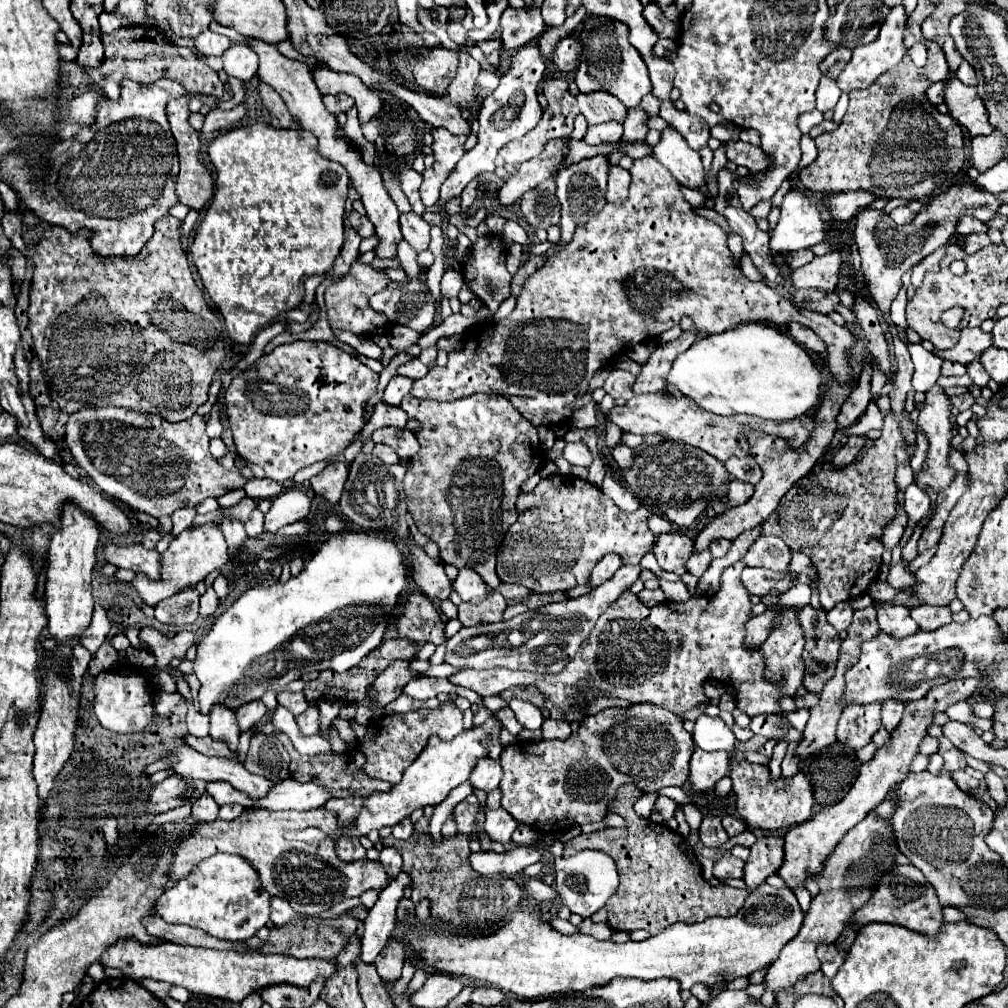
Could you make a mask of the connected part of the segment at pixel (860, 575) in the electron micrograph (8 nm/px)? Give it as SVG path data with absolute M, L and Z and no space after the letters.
M888 411L884 417L882 437L876 439L876 445L864 455L864 459L856 465L848 465L846 469L832 469L824 463L820 473L806 475L782 497L782 505L762 523L762 535L778 535L792 551L802 551L808 555L818 569L820 575L820 591L822 591L822 607L830 611L840 601L850 601L862 593L866 593L868 583L876 579L878 567L882 561L882 531L896 517L896 467L898 459L894 455L896 449L904 447L904 435L896 421L894 411Z

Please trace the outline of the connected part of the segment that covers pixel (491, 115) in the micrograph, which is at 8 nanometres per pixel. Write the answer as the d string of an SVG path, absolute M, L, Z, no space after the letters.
M522 47L518 49L512 59L510 59L510 69L500 77L500 85L494 93L490 93L484 103L482 103L482 109L480 109L480 115L478 115L478 143L474 145L474 149L466 151L466 155L458 161L456 169L452 171L452 175L444 181L442 189L440 189L440 199L438 199L438 205L442 211L438 213L430 213L426 211L422 215L422 219L428 223L428 225L442 225L442 217L444 217L444 207L450 199L454 199L458 193L462 193L462 189L482 171L488 171L492 173L494 171L494 159L500 151L502 145L506 145L508 141L514 141L514 139L520 139L522 135L526 135L530 129L536 127L536 123L540 121L542 117L542 107L536 99L536 93L538 93L538 83L542 79L542 73L544 73L546 65L544 65L544 59L538 51L538 47Z

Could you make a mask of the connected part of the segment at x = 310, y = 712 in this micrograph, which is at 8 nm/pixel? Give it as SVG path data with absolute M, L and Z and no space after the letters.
M308 707L302 715L296 717L296 721L298 721L298 727L304 735L314 735L320 729L320 713L316 707Z

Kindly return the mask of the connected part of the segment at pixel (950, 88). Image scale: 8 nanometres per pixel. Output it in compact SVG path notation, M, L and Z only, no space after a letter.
M956 77L944 81L944 103L948 105L948 113L966 127L972 137L990 135L994 131L976 89L960 83Z

